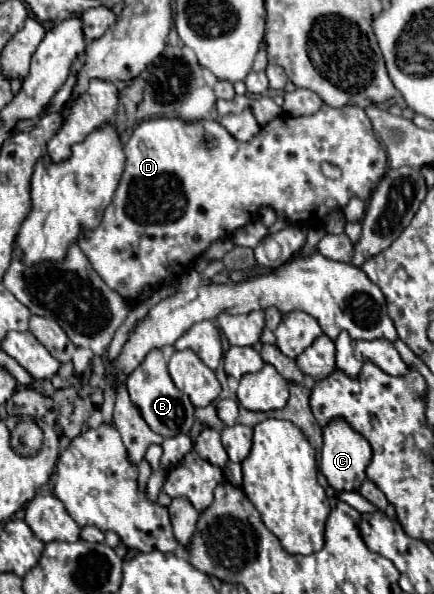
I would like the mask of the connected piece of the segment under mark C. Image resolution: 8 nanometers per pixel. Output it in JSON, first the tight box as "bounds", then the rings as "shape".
{"bounds":[320,420,372,492],"shape":[[[332,420],[324,428],[324,448],[322,448],[322,460],[320,470],[326,476],[328,484],[342,492],[342,490],[358,490],[362,482],[366,480],[366,468],[372,460],[372,448],[364,436],[354,432],[344,420]]]}

